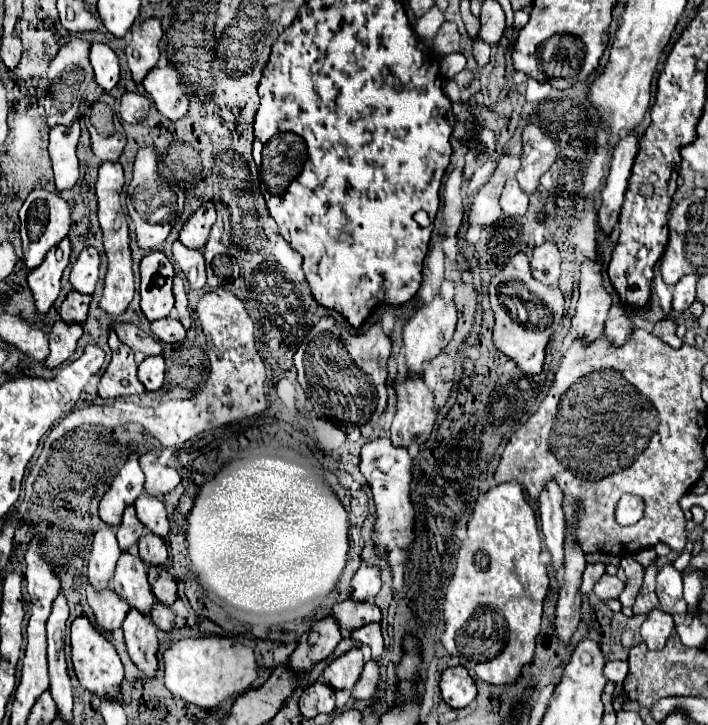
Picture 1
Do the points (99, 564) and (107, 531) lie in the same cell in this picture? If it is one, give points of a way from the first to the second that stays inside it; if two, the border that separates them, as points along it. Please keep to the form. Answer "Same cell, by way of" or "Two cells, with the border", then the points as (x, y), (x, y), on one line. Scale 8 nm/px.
Same cell, by way of (105, 554)

